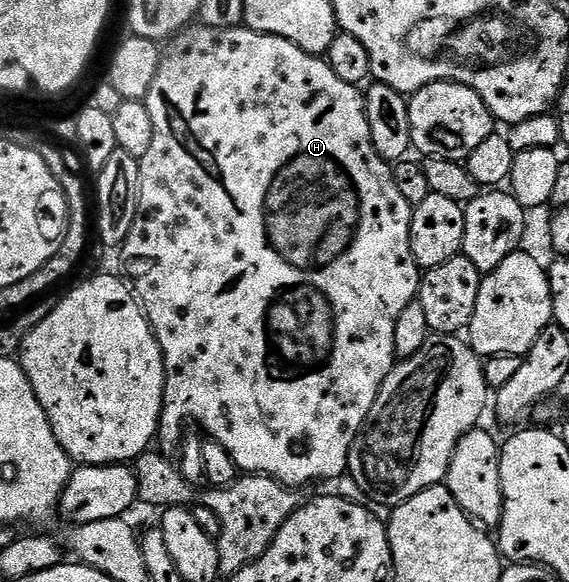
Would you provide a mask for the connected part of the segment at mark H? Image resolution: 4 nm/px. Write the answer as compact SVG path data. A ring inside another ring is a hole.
M189 25L171 39L160 53L158 65L158 77L154 77L154 85L150 85L150 93L147 97L147 105L150 109L150 118L154 120L154 142L150 144L150 150L146 157L138 160L140 164L140 184L138 185L138 213L134 217L134 225L122 244L124 251L124 271L127 282L130 284L136 300L144 310L148 323L152 326L152 332L156 334L158 345L162 349L164 358L164 408L160 414L160 430L158 443L165 452L172 453L179 448L188 423L191 419L197 419L201 423L203 434L211 442L222 445L230 457L234 457L237 468L241 472L254 475L268 475L276 479L285 487L300 489L303 483L316 483L319 479L335 481L348 471L348 458L354 441L360 436L360 430L364 428L364 422L368 419L370 409L386 381L386 377L396 366L398 360L394 349L394 325L398 325L398 317L406 305L410 305L417 298L422 278L422 268L414 261L414 253L410 249L410 225L412 224L411 205L398 193L398 185L394 185L392 167L374 149L374 141L370 137L370 121L366 117L364 108L365 92L360 87L346 85L334 74L334 69L319 55L311 55L298 45L286 41L277 35L263 35L243 25L230 29L214 29L203 25Z

